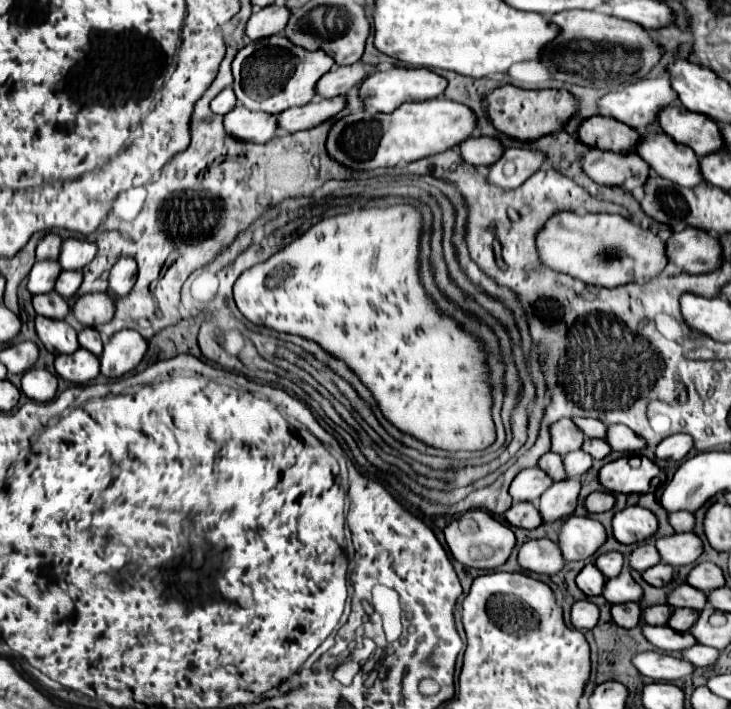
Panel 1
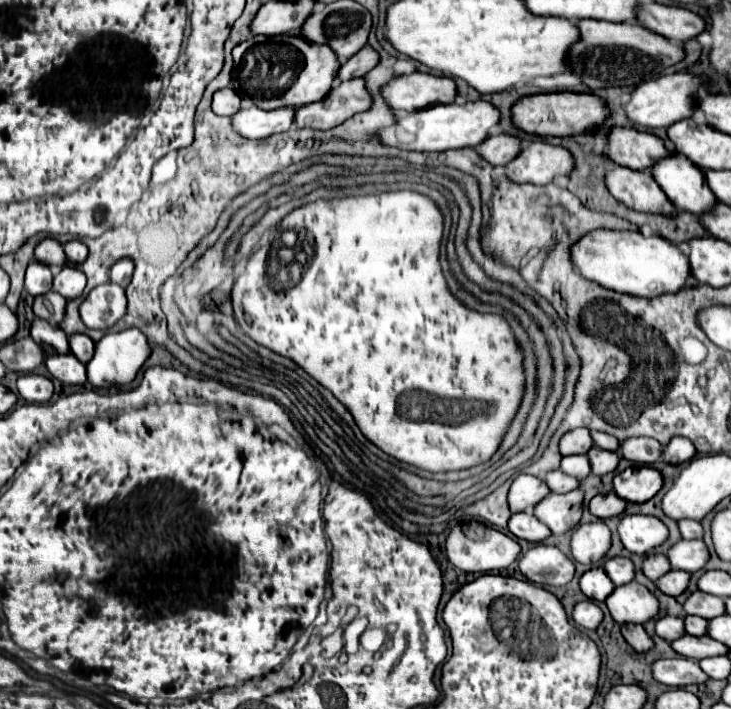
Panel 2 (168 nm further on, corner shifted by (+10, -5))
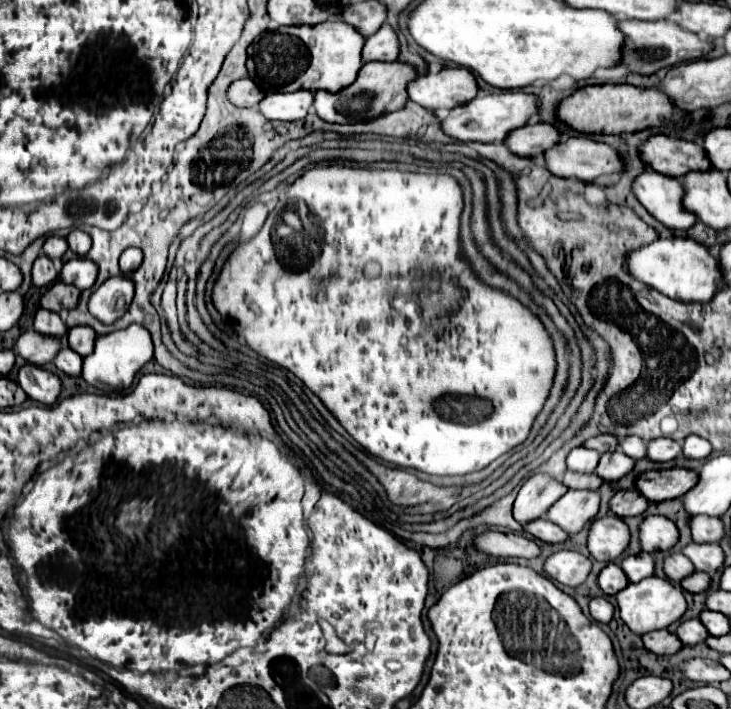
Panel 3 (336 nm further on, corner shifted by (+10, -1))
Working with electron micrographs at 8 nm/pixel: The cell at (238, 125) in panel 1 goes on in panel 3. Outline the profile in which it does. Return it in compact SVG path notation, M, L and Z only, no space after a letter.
M311 91L273 93L259 103L259 111L269 121L297 121L303 119L313 105Z

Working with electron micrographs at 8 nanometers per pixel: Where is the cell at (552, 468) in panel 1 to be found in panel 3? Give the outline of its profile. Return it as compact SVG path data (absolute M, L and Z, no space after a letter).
M565 471L561 481L569 489L597 489L603 483L595 473L585 475L585 473L573 473L573 471Z

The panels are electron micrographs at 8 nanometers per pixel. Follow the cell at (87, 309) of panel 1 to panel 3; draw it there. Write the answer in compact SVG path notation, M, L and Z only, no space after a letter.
M111 277L101 283L89 297L89 313L105 325L115 323L125 315L133 299L133 281L127 277Z

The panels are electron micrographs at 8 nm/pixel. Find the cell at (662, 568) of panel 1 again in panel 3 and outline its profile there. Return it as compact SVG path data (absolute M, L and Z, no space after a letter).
M695 571L693 575L689 575L689 577L685 577L681 581L681 587L685 591L689 591L689 593L701 593L701 591L707 591L709 589L709 583L711 583L711 579L709 579L707 573Z

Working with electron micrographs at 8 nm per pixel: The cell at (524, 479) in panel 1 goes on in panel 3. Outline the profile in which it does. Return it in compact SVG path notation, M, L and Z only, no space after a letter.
M537 473L523 481L517 499L513 503L513 517L523 525L527 521L545 517L545 511L565 495L565 485L549 475Z

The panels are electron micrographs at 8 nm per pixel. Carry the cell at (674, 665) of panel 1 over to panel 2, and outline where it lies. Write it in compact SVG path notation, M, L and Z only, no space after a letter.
M677 657L677 659L659 659L653 663L653 677L671 687L699 685L709 679L705 671L699 667L699 661Z

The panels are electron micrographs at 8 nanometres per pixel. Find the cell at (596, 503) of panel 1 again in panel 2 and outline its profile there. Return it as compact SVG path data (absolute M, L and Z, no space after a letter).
M613 491L607 493L607 495L597 495L591 499L589 503L589 511L593 515L597 515L599 519L609 519L609 517L617 517L625 511L627 507L627 501L617 497Z

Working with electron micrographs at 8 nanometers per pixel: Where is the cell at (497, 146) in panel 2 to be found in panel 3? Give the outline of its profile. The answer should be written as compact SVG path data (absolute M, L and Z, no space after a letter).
M547 123L523 125L519 129L513 129L505 137L505 145L509 147L509 151L521 157L541 157L557 141L559 141L557 129Z

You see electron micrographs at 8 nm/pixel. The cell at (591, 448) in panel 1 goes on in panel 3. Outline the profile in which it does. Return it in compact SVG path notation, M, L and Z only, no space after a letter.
M611 451L611 453L603 453L597 465L597 475L605 481L617 481L621 479L625 473L629 473L633 469L635 461L629 459L625 453L621 451Z

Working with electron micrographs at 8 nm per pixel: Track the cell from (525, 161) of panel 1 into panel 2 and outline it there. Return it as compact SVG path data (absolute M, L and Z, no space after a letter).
M535 141L529 143L513 163L507 165L507 175L515 183L545 185L557 175L567 177L573 169L575 159L565 147Z

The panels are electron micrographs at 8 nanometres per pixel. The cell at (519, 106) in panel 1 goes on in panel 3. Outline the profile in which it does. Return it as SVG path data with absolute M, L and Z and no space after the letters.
M587 85L559 101L557 105L557 119L579 133L605 133L605 135L619 135L623 131L641 131L647 127L663 125L663 119L675 119L677 123L685 123L677 107L669 103L665 95L657 89L637 89L633 85Z

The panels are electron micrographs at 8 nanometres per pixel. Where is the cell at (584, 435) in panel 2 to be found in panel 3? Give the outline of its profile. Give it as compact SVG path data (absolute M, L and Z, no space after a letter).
M595 435L595 437L589 437L583 445L587 449L595 449L599 453L607 453L607 451L615 451L617 443L619 443L619 439L615 435Z

